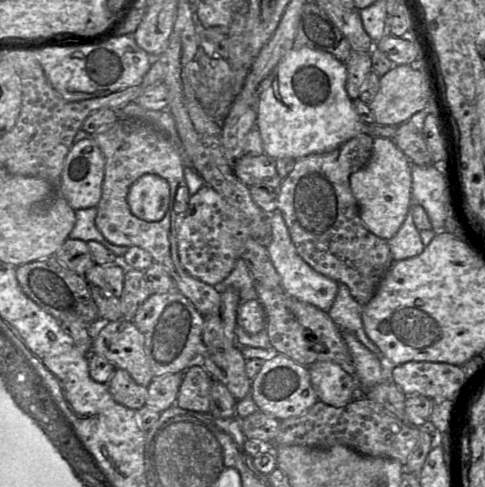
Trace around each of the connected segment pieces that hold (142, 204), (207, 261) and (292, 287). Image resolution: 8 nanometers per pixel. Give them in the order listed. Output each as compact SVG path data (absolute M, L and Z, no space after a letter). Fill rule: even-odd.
M144 174L131 185L127 202L134 216L148 222L158 222L169 209L169 184L158 175Z
M204 184L190 196L186 216L177 234L180 263L193 277L215 286L232 272L249 237L252 237L249 220L216 190Z
M281 212L271 213L271 232L268 240L264 243L280 278L282 288L299 301L328 312L336 298L339 283L315 271L299 256Z

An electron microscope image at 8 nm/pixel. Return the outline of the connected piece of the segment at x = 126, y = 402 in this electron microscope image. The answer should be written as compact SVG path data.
M116 369L108 382L113 399L128 408L139 410L147 405L148 389L135 382L124 369Z

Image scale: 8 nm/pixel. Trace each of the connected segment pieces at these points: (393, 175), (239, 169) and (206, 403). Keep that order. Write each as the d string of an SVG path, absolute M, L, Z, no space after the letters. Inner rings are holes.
M374 137L371 156L363 168L350 176L350 188L364 226L374 235L389 240L400 229L409 209L411 162L392 139Z
M246 153L232 166L236 177L247 186L279 189L283 179L276 170L276 159L266 154Z
M201 364L188 367L183 372L175 405L196 412L209 412L212 382L211 375Z

